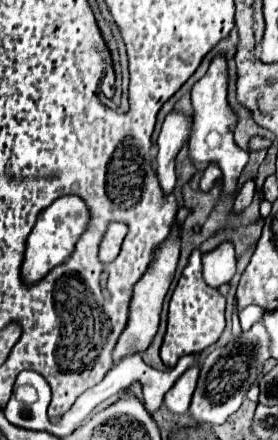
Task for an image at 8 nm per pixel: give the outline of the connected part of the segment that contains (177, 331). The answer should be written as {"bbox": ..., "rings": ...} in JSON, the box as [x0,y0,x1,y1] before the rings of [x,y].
{"bbox":[161,249,225,368],"rings":[[[195,249],[189,258],[189,264],[183,270],[183,276],[177,282],[173,296],[171,296],[167,334],[165,334],[165,340],[161,346],[163,364],[173,368],[183,354],[201,352],[207,346],[215,344],[219,340],[219,336],[223,334],[223,326],[219,326],[221,330],[213,330],[217,324],[225,326],[225,298],[215,288],[205,284],[202,275],[201,252],[199,249]]]}

